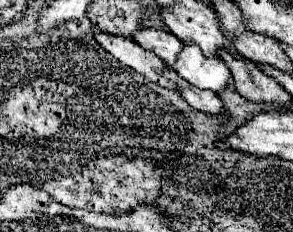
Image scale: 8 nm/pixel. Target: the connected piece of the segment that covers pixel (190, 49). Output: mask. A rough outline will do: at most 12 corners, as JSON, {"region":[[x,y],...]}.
{"region":[[185,44],[175,72],[215,94],[233,84],[221,58],[207,58]]}

